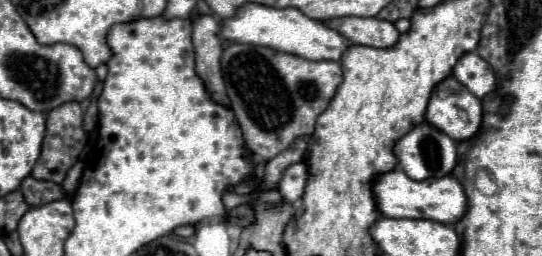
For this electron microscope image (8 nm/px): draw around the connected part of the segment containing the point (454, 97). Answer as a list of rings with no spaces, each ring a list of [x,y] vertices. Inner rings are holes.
[[[454,76],[442,80],[426,110],[426,120],[452,140],[472,138],[482,122],[482,102]]]

